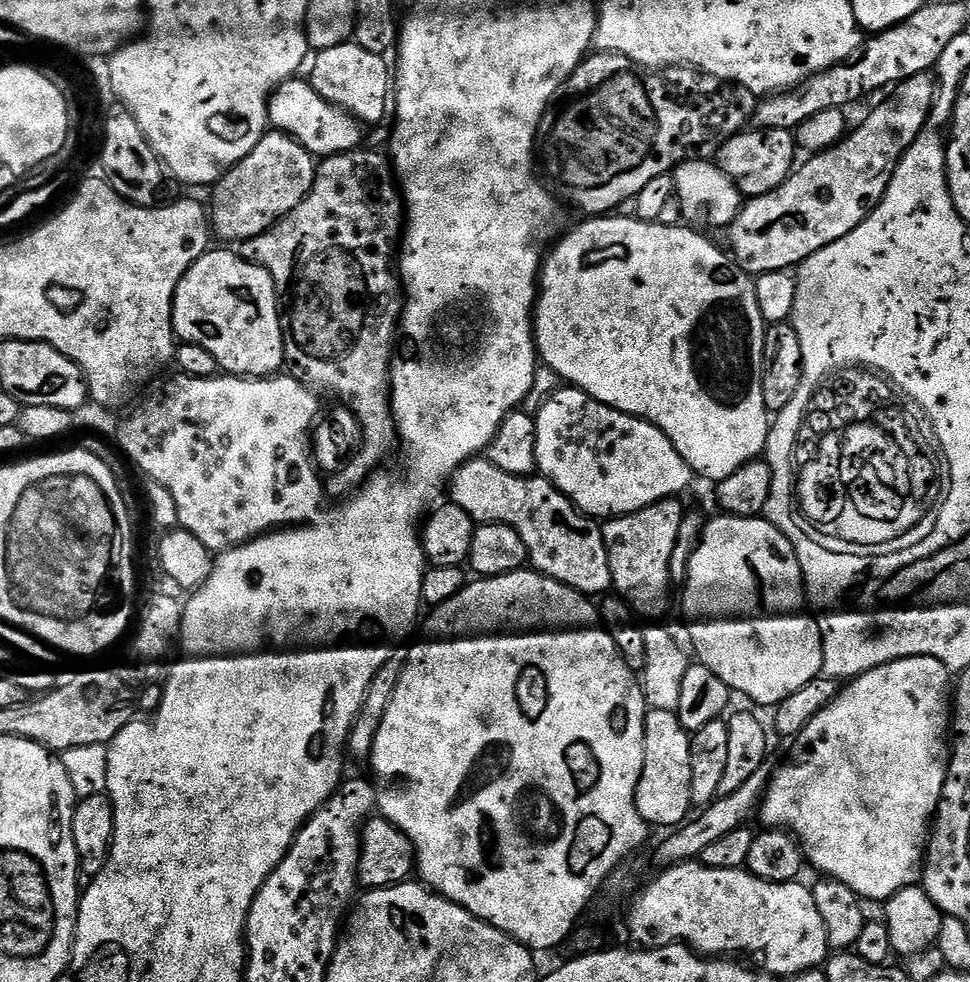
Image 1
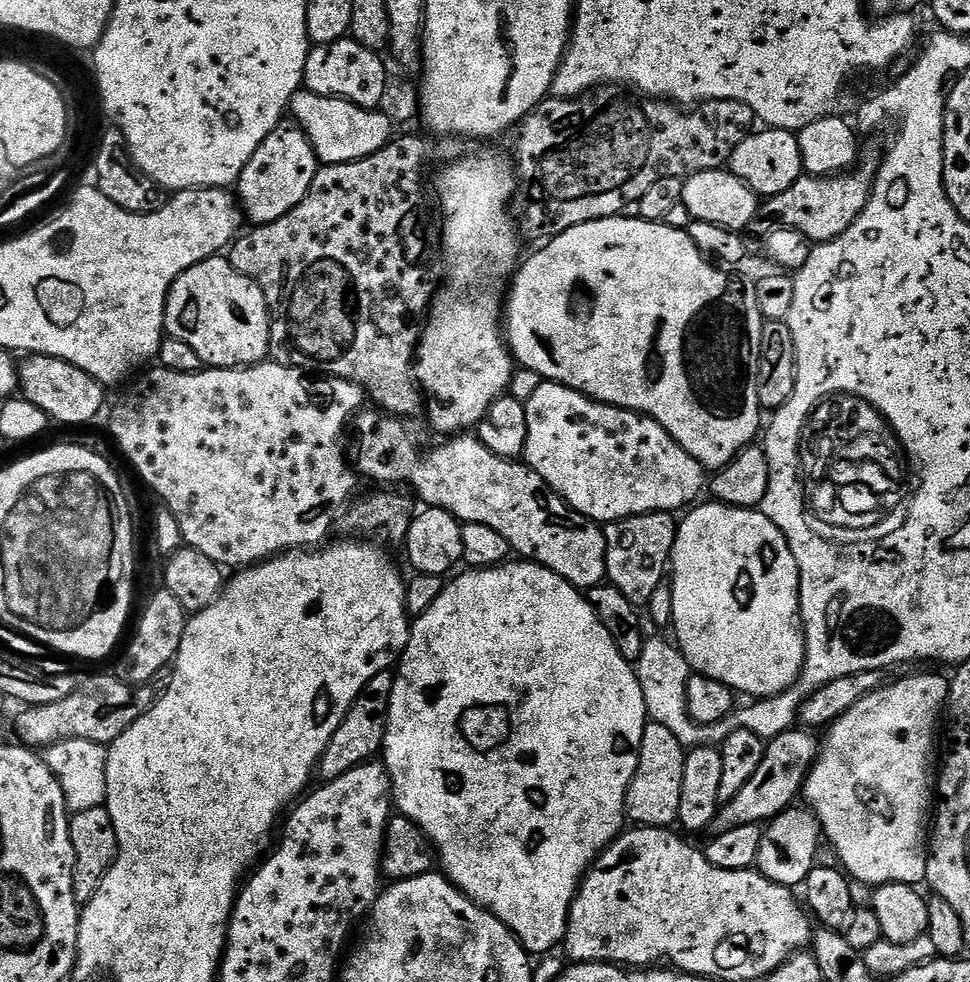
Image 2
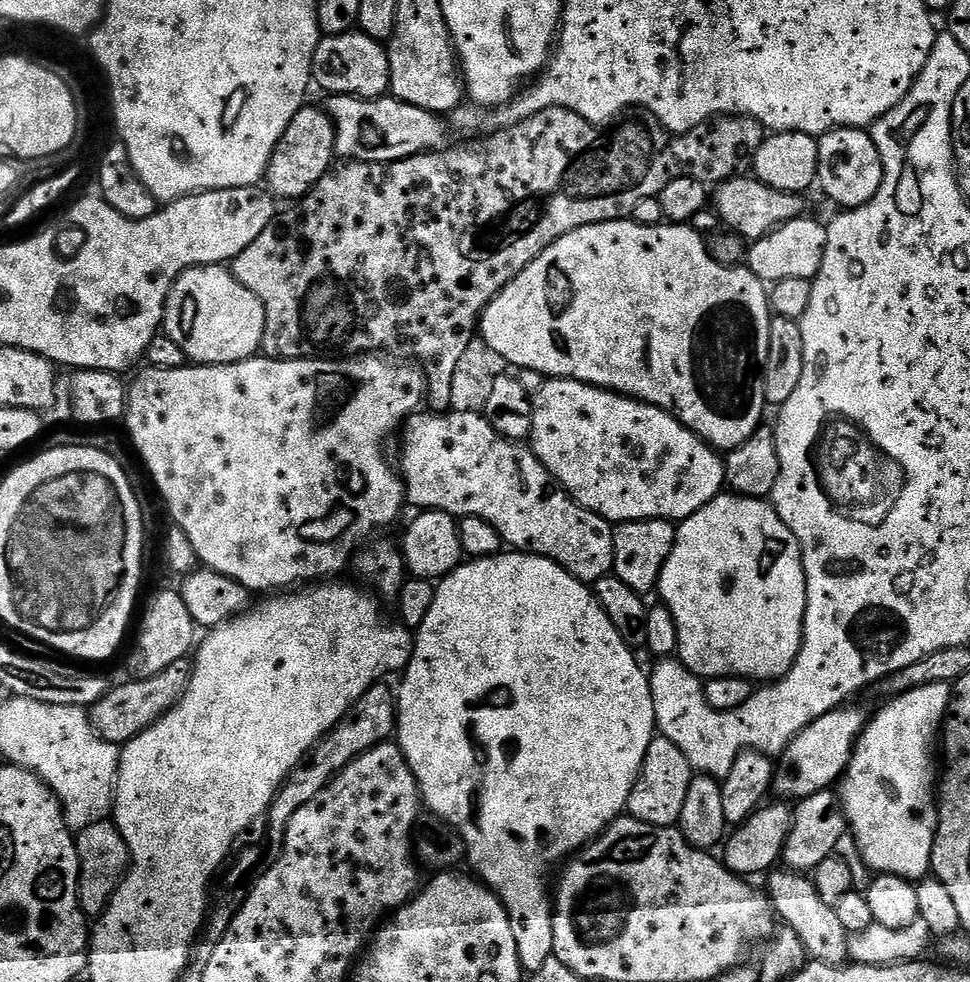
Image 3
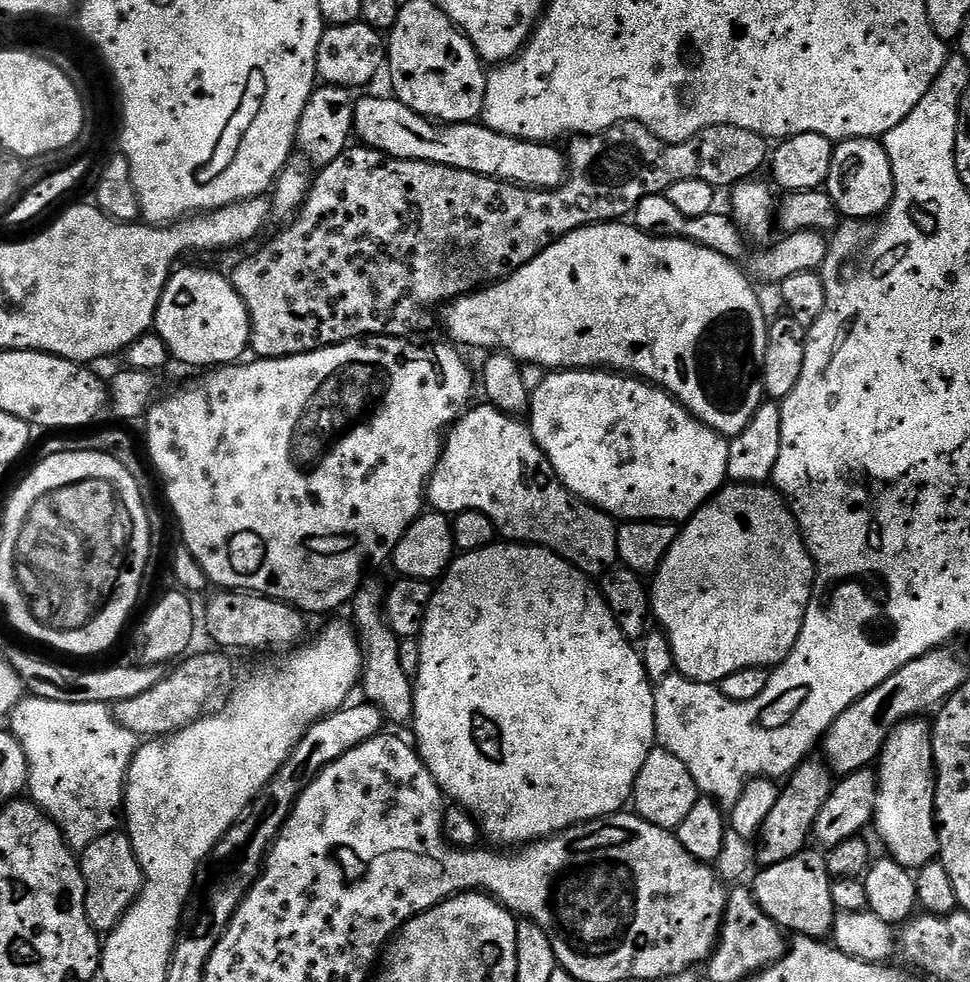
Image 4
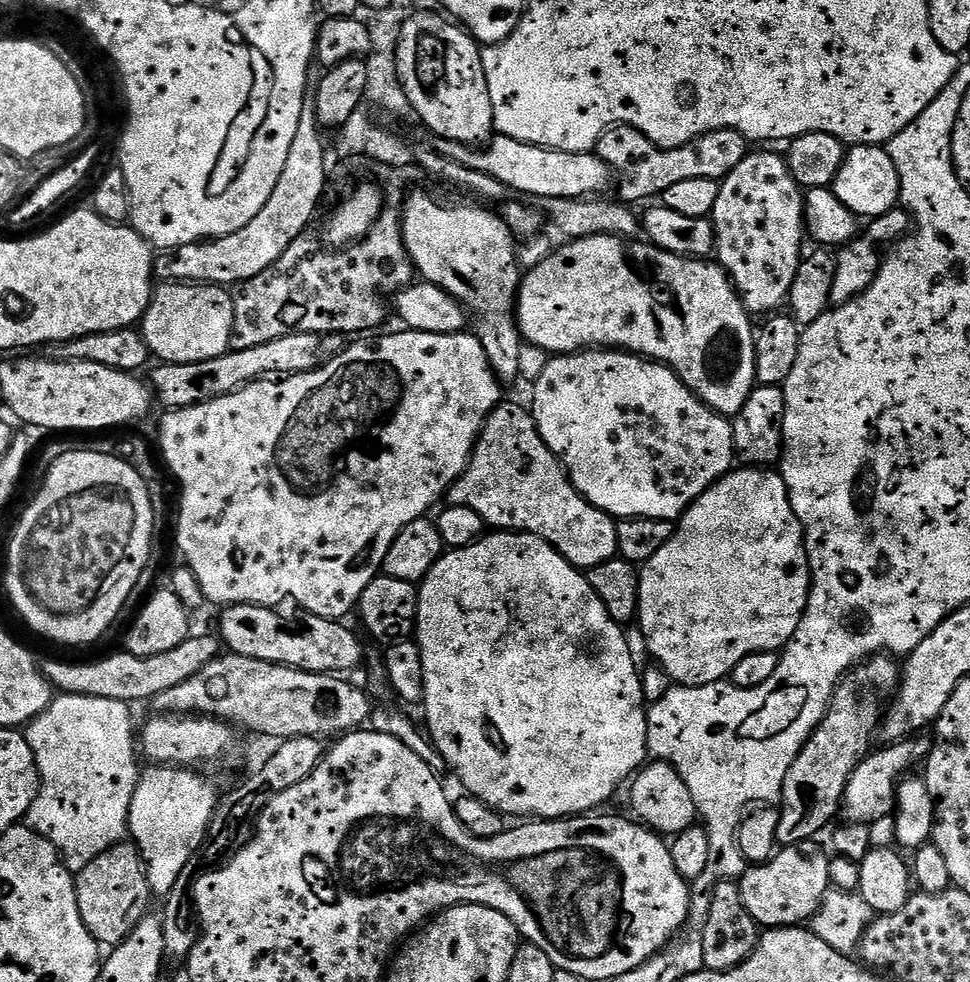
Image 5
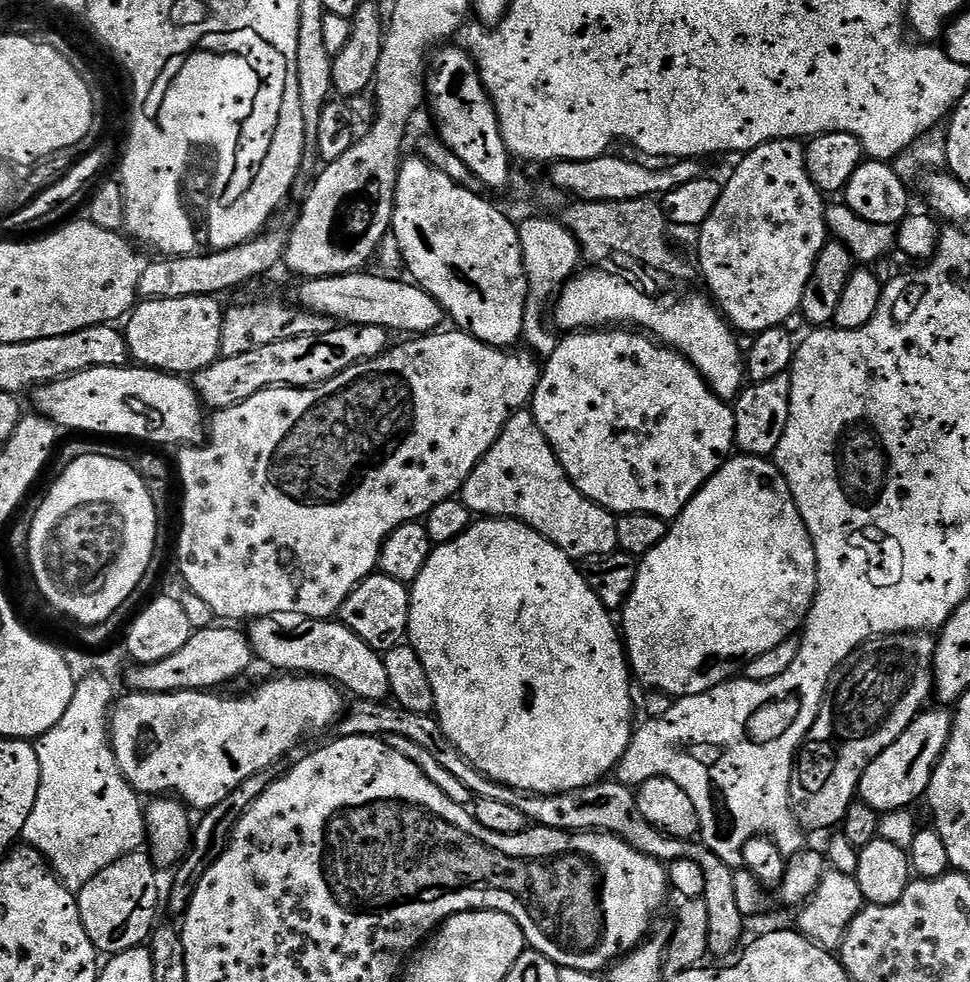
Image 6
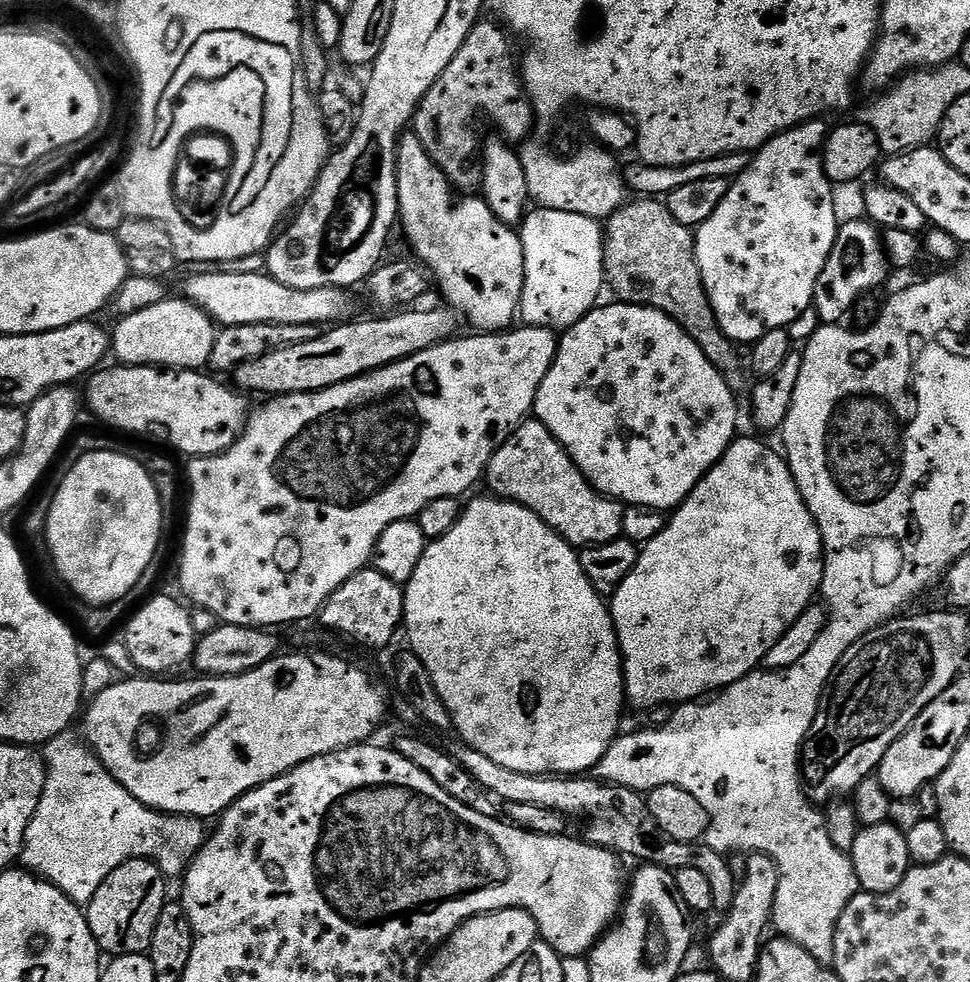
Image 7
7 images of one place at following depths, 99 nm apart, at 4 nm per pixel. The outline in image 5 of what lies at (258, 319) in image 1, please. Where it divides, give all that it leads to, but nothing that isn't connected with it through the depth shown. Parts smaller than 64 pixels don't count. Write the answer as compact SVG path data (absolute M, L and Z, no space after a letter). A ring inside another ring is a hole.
M161 283L152 293L152 301L142 321L142 335L148 349L157 361L166 364L182 362L206 362L206 358L218 358L232 348L232 327L234 326L234 306L229 289L214 284Z

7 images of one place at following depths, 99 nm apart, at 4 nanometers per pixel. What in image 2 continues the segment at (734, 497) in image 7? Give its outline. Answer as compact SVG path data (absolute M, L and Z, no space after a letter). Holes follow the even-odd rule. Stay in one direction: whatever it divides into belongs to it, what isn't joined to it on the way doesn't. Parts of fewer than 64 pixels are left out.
M701 503L699 506L693 507L687 513L689 516L684 521L682 519L679 521L676 530L676 541L672 547L670 561L672 624L676 627L675 643L695 675L714 678L714 682L722 682L726 686L730 686L733 692L737 694L745 692L746 695L752 696L751 698L781 696L786 689L792 687L800 679L806 657L806 632L800 618L800 571L798 562L794 558L794 550L788 545L788 540L782 534L782 530L778 530L778 526L774 526L774 522L770 522L770 518L766 518L764 512L755 508L735 508L729 504L711 503Z

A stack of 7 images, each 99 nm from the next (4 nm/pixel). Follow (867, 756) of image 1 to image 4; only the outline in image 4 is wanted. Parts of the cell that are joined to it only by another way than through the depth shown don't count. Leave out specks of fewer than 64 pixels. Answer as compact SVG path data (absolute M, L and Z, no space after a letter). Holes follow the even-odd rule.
M917 718L895 728L878 757L874 832L885 843L887 855L909 870L933 863L940 850L936 826L936 763L932 761L932 734L926 721Z

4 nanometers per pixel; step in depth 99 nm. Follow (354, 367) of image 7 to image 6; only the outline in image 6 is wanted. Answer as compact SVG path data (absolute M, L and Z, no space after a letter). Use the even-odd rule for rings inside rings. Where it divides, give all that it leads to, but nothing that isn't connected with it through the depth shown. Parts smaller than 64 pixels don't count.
M365 324L332 326L327 332L299 336L282 342L270 342L270 346L262 346L246 354L220 356L210 366L195 372L194 387L201 401L212 410L241 404L246 402L246 398L267 388L312 388L342 374L342 370L350 366L378 358L388 351L390 347L388 339L390 333L382 326Z

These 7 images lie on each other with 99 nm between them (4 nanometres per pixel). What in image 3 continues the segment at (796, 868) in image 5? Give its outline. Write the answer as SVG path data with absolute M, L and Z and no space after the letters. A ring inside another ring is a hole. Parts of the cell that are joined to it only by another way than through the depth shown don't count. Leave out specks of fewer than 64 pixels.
M791 870L773 871L769 875L767 893L772 901L777 917L795 933L806 946L809 957L820 964L845 965L849 961L850 934L843 929L833 905L823 901L812 880L803 873Z

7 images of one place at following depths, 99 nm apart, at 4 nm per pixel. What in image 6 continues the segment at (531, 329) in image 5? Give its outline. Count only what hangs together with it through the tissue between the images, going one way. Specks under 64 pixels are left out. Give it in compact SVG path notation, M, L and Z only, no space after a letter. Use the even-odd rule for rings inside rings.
M581 271L579 274L572 277L563 288L560 289L558 295L554 300L554 312L556 308L556 320L554 316L554 324L557 329L568 328L564 330L600 330L605 326L635 326L637 329L643 330L645 333L651 334L657 341L663 342L667 347L675 348L681 356L685 356L688 361L695 366L700 372L700 376L706 383L712 388L712 393L715 396L720 397L722 400L727 400L729 402L735 401L736 397L740 395L742 389L746 384L746 356L742 351L742 344L740 344L736 339L738 339L737 333L734 331L731 324L728 323L723 312L720 311L719 307L707 295L699 296L698 293L692 292L689 296L684 296L681 300L655 300L652 296L647 296L640 288L635 288L628 280L623 280L620 276L615 276L612 272L584 272Z

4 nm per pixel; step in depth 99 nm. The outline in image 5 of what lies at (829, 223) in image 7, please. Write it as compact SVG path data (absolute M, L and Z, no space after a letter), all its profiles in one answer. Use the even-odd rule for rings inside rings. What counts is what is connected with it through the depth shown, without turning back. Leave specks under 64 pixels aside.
M749 151L748 156L742 158L734 170L730 170L727 178L720 181L718 202L714 202L710 217L716 235L714 256L720 267L728 273L728 279L736 285L740 301L749 313L772 314L779 309L776 308L779 304L787 301L802 259L800 247L806 241L804 197L800 184L788 169L787 159L776 152Z

